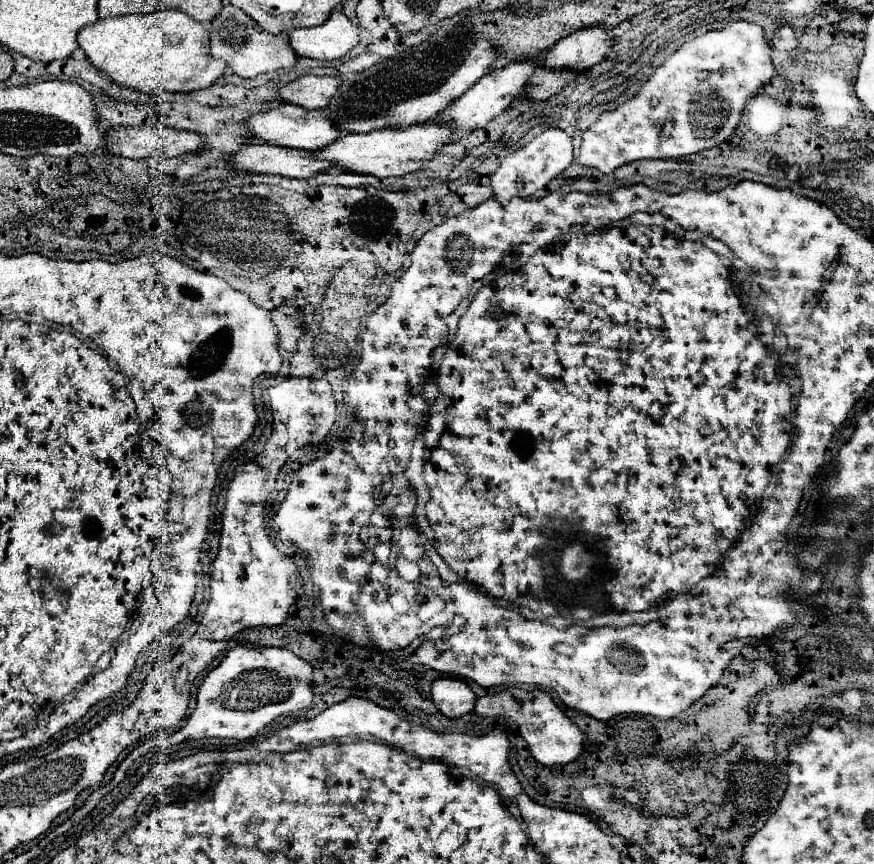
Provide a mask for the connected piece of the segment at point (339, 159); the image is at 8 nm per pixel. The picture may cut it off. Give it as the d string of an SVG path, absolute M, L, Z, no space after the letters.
M417 124L409 128L387 128L373 130L365 134L347 134L337 138L333 146L325 146L321 150L313 150L313 156L325 158L325 162L333 162L333 166L343 168L353 174L371 174L371 176L403 176L407 172L415 172L423 168L435 152L447 142L451 142L451 128L441 124Z

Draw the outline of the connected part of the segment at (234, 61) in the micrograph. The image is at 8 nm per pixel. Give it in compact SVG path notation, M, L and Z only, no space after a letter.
M223 6L223 10L211 20L211 54L213 58L221 58L227 62L233 74L241 78L253 78L257 74L291 68L297 60L297 54L293 52L289 44L289 36L285 32L281 34L269 34L263 30L251 16L247 16L243 10L235 6Z

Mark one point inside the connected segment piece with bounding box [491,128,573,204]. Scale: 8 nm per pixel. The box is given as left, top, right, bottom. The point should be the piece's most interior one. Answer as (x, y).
(522, 173)

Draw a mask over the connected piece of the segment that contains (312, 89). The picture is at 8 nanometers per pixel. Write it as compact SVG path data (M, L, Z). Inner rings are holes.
M303 76L279 88L279 100L287 104L297 104L305 110L325 108L329 98L337 92L339 78L333 76Z

